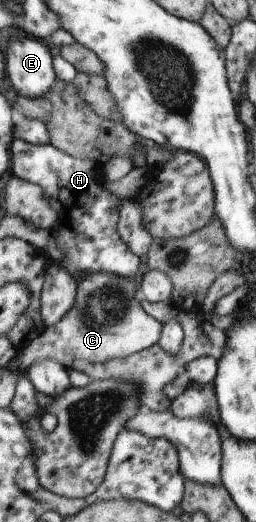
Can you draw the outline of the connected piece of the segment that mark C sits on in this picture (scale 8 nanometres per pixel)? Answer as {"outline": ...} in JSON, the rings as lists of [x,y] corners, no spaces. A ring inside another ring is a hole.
{"outline":[[[95,272],[80,277],[77,284],[75,305],[52,326],[17,353],[17,366],[27,376],[32,365],[55,360],[72,367],[79,360],[88,363],[105,363],[126,357],[156,345],[162,334],[162,324],[152,320],[140,308],[140,302],[132,296],[137,282],[132,277],[121,277],[113,272]]]}

